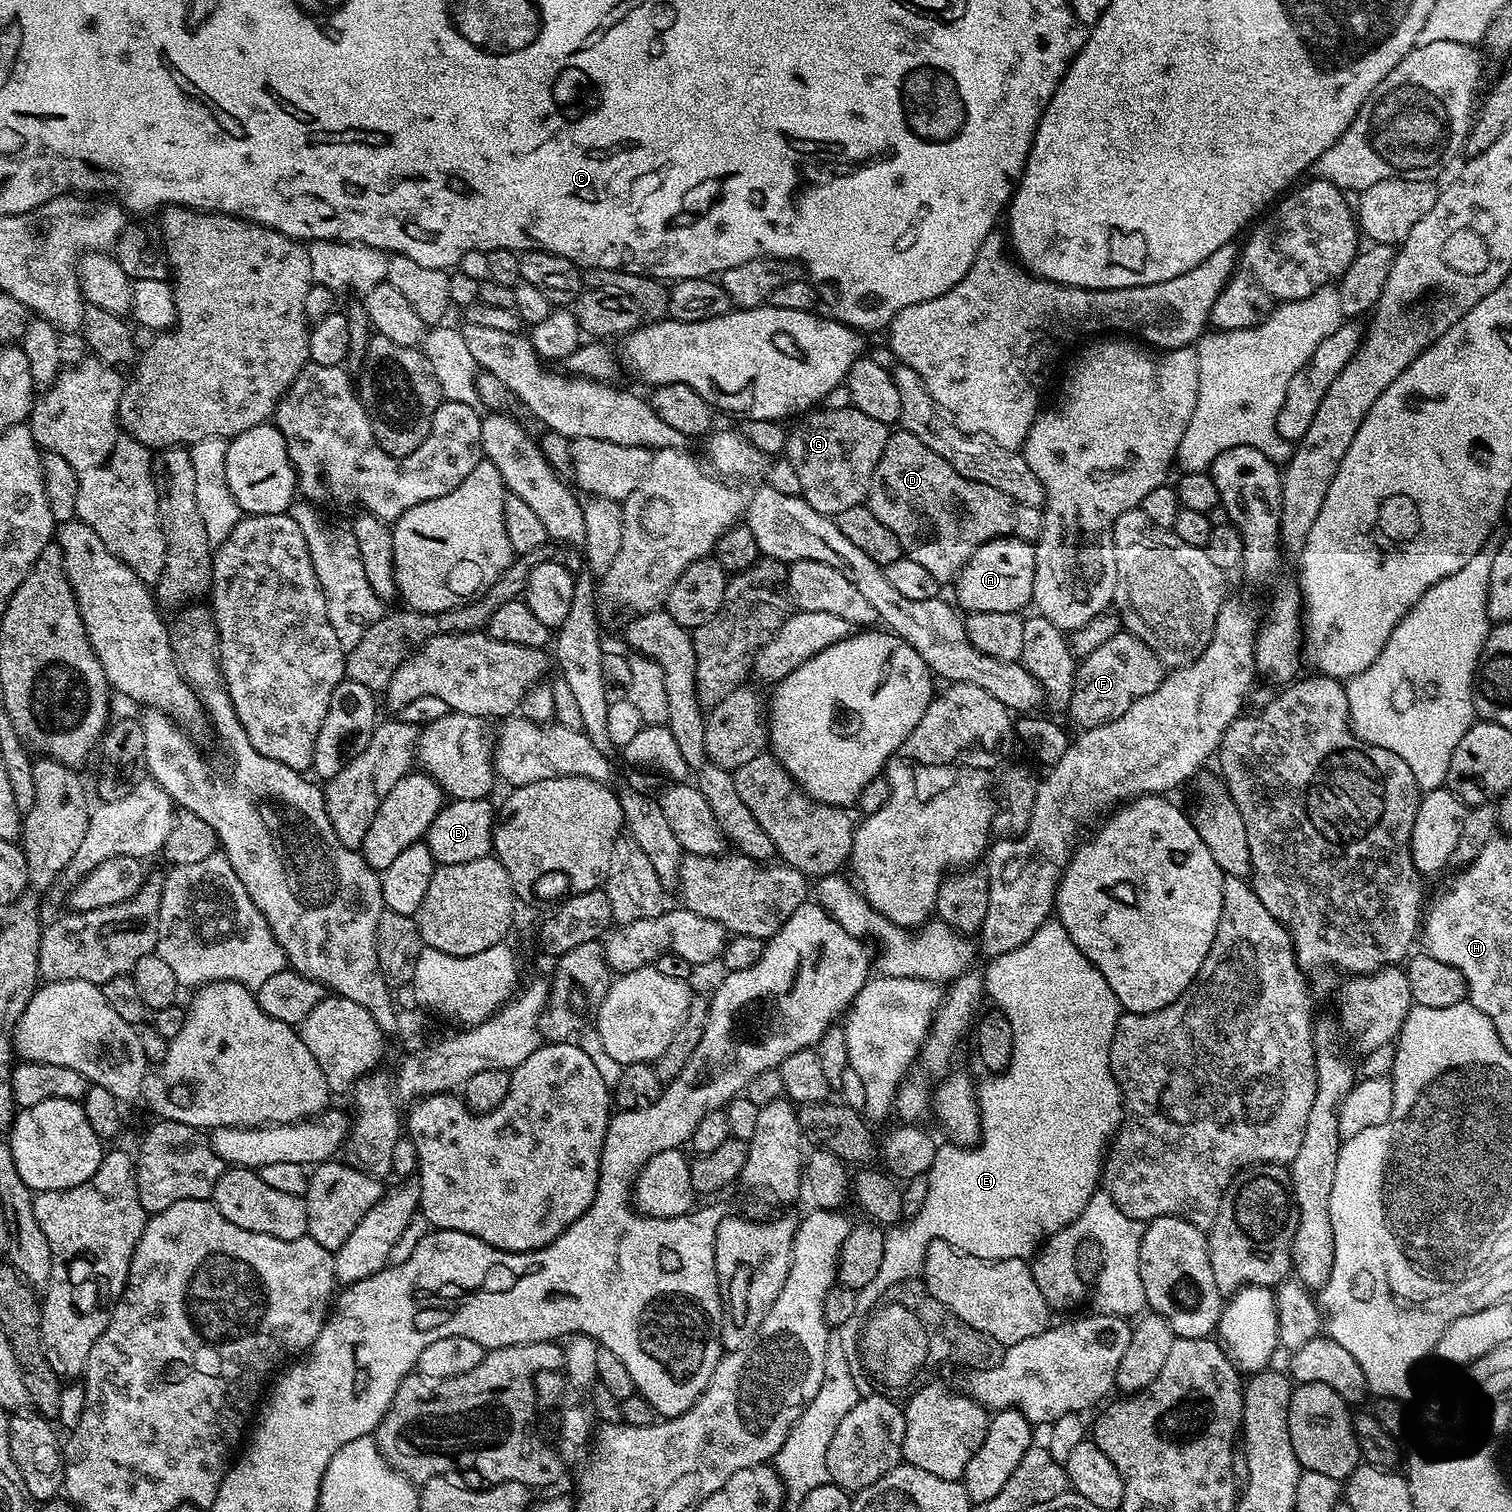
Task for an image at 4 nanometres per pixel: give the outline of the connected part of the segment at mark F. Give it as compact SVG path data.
M1122 630L1110 642L1102 642L1094 654L1079 661L1070 713L1080 726L1105 724L1122 715L1135 700L1153 692L1165 675L1160 659L1138 637Z

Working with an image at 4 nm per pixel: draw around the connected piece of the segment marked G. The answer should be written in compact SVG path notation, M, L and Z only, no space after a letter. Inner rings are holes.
M851 406L842 410L821 407L801 415L796 422L787 433L782 456L798 474L798 486L804 501L814 506L818 514L833 518L842 514L842 510L864 504L878 458L886 448L889 425Z

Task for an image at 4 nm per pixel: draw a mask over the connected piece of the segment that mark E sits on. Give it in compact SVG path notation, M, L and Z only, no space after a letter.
M1045 922L1042 927L1036 931L1036 933L1028 939L1022 946L1018 946L1014 950L1010 950L1006 954L1001 956L993 956L987 961L988 969L983 969L982 972L982 988L985 993L988 992L992 995L992 1000L997 1009L1004 1013L1004 1016L1010 1022L1012 1027L1012 1057L1008 1063L1007 1068L1003 1072L997 1072L995 1074L989 1075L988 1081L983 1085L982 1083L978 1088L978 1099L980 1102L980 1138L975 1146L961 1146L959 1144L953 1144L951 1142L944 1142L939 1145L934 1154L934 1162L927 1170L928 1177L928 1189L926 1190L926 1202L922 1202L922 1210L918 1210L918 1214L911 1217L907 1221L908 1225L904 1225L904 1222L897 1223L895 1226L889 1227L884 1234L884 1245L882 1246L882 1266L878 1269L878 1274L872 1281L869 1282L866 1287L859 1289L857 1291L856 1297L860 1301L860 1308L855 1308L854 1312L860 1312L860 1316L864 1319L867 1318L868 1312L875 1306L878 1302L880 1296L885 1295L888 1288L893 1288L895 1284L901 1284L903 1280L910 1280L919 1277L924 1270L924 1259L926 1258L926 1250L930 1246L932 1240L942 1240L944 1242L950 1242L950 1246L954 1246L958 1249L961 1254L966 1256L973 1256L974 1258L982 1258L983 1260L1022 1260L1031 1257L1033 1253L1041 1247L1042 1244L1047 1240L1049 1236L1053 1236L1055 1232L1060 1232L1064 1227L1070 1222L1074 1222L1078 1218L1078 1214L1082 1214L1082 1210L1090 1202L1090 1198L1097 1192L1098 1185L1102 1180L1102 1165L1104 1163L1104 1157L1106 1155L1106 1149L1109 1147L1110 1141L1113 1139L1114 1133L1117 1128L1120 1127L1120 1121L1124 1118L1124 1106L1120 1099L1120 1087L1116 1085L1116 1080L1112 1076L1112 1071L1110 1070L1110 1058L1108 1057L1108 1051L1110 1050L1110 1042L1112 1041L1112 1035L1114 1034L1114 1026L1118 1022L1118 1018L1122 1015L1122 1009L1119 1002L1116 1000L1116 995L1114 990L1110 990L1110 986L1106 982L1106 978L1102 973L1097 970L1095 966L1092 965L1087 958L1082 955L1078 950L1078 946L1074 946L1074 942L1070 938L1070 934L1063 926L1058 922Z

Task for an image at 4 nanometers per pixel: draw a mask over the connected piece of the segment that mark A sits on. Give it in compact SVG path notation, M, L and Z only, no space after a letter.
M1013 535L986 542L978 546L978 550L974 550L972 557L964 563L962 570L956 575L954 587L957 600L955 603L965 613L1020 612L1027 604L1029 607L1033 603L1036 594L1036 549L1029 541L1018 540Z

